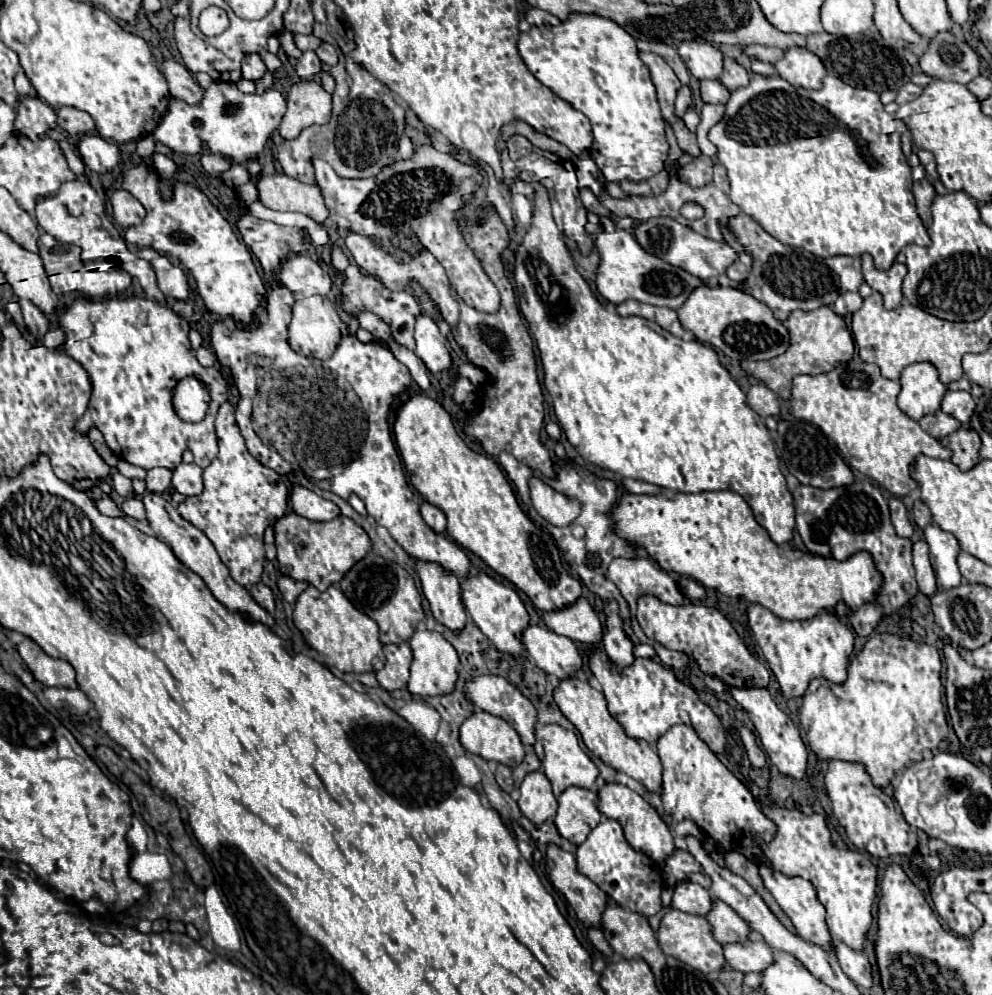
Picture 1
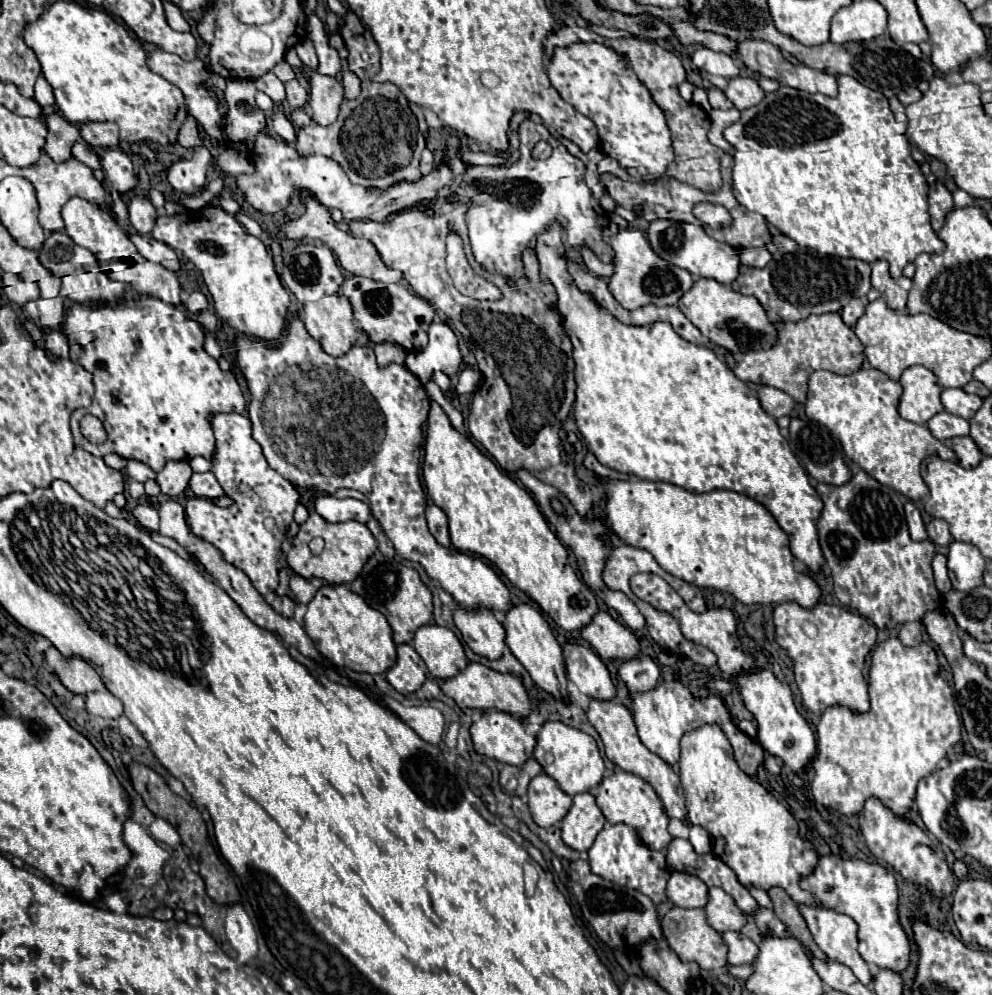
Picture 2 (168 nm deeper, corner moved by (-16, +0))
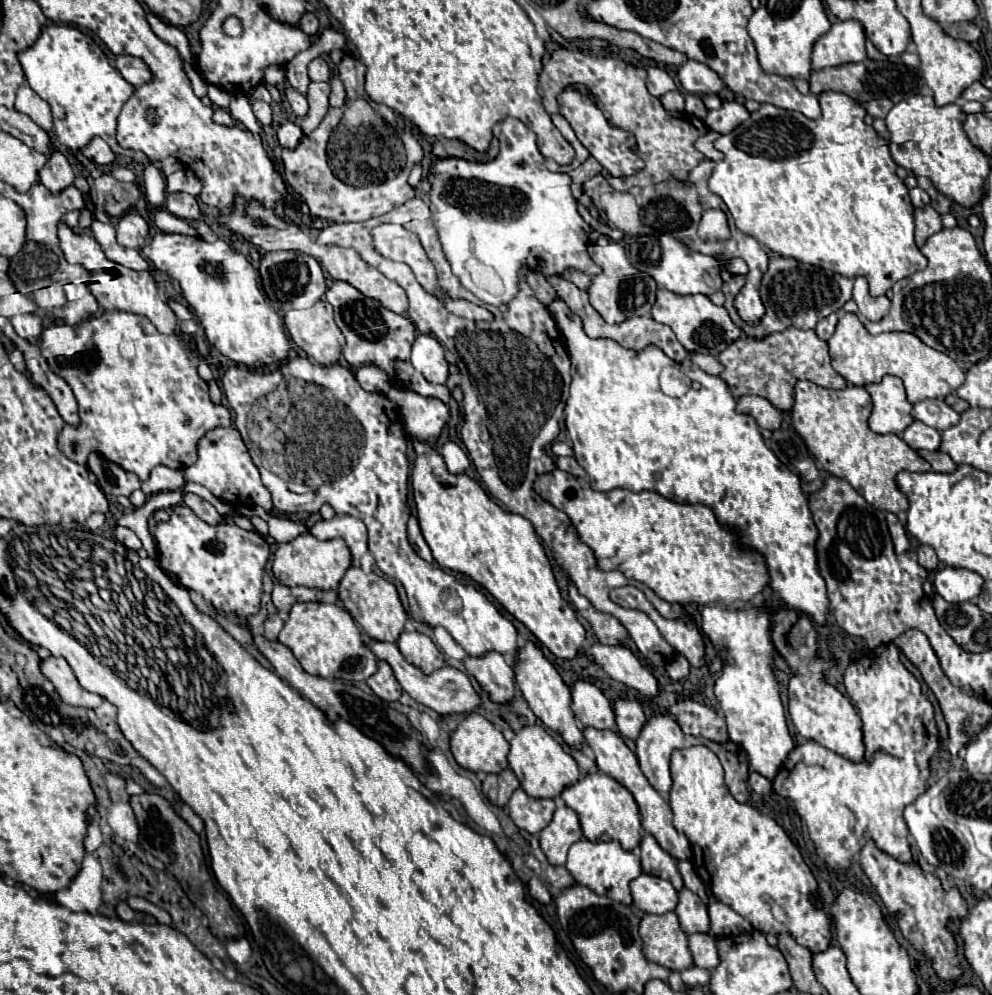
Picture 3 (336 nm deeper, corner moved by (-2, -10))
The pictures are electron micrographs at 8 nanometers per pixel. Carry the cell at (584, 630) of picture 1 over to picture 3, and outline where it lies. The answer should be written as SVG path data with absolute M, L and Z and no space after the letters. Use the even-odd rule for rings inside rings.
M592 645L586 655L598 663L614 681L624 683L644 697L658 695L658 679L642 667L638 657L626 647L608 647L608 645Z

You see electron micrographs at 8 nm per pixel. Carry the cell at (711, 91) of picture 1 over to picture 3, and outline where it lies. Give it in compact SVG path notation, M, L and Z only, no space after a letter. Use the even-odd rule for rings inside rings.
M686 95L686 111L700 117L700 119L704 119L706 113L708 113L708 109L704 107L704 103L698 95Z

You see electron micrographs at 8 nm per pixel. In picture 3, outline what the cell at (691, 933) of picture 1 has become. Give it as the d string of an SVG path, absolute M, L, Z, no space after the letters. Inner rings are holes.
M676 913L644 915L640 921L642 951L648 961L654 961L672 971L684 971L692 967L692 955L688 949L688 937L682 933Z

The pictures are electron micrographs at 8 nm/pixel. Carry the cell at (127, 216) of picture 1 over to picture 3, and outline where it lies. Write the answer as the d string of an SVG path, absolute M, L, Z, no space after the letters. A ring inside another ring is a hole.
M136 213L124 215L116 225L118 243L128 249L142 249L148 241L148 231L150 231L148 223Z

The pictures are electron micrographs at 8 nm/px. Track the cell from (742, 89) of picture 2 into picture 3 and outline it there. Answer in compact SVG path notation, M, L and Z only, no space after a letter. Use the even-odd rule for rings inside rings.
M724 101L724 105L716 111L708 111L708 117L706 117L706 125L712 129L712 131L718 131L718 133L730 133L734 131L742 121L746 121L746 117L750 117L750 113L746 111L746 107L742 103L736 103L736 101Z

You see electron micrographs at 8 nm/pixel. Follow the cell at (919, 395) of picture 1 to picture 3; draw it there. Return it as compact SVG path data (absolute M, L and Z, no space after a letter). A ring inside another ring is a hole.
M886 375L880 383L864 385L872 399L872 413L868 425L874 433L900 435L914 419L910 415L912 405L906 401L904 385L898 377Z

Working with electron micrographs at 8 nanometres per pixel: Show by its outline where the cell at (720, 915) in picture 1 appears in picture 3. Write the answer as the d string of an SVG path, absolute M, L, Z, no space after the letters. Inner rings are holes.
M680 889L678 891L678 905L674 909L674 913L678 915L680 927L684 933L708 933L710 929L710 919L708 919L708 909L702 903L702 899L688 891L688 889Z

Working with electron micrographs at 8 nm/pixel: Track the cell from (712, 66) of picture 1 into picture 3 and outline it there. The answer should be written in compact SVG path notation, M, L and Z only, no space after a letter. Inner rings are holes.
M686 61L678 69L678 79L684 91L694 93L694 95L712 95L724 89L722 79L708 65L698 63L698 61Z

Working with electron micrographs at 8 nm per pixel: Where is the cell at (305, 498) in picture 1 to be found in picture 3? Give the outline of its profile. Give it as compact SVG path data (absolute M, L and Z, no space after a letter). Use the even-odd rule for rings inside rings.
M350 515L334 517L330 521L320 519L318 523L312 525L310 533L322 541L328 539L344 539L350 553L352 553L352 565L360 565L360 557L368 551L368 535L366 535L366 525Z

